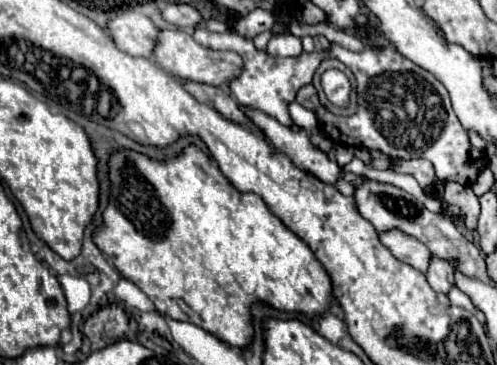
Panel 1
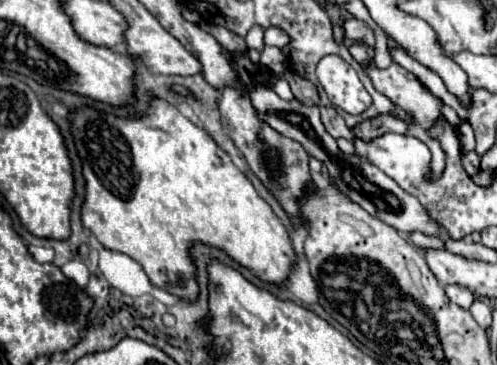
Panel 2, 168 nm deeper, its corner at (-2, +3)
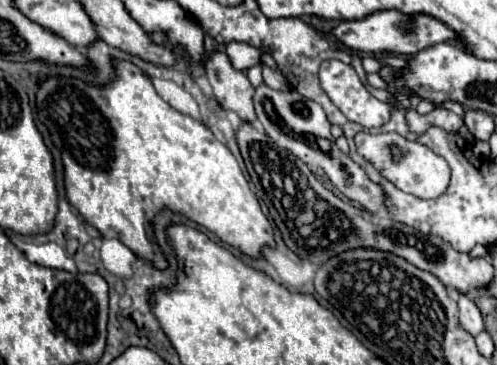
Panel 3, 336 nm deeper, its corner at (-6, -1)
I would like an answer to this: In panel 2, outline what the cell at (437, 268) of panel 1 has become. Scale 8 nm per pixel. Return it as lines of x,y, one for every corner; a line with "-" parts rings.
447,284
447,286
445,286
445,294
447,294
447,298
449,298
451,302
459,304
461,308
469,308
471,302
475,300
475,294
473,294
469,288
463,288
463,286
459,286
459,284

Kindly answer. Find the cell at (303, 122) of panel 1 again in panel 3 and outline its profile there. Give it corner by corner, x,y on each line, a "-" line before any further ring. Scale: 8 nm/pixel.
263,66
263,82
265,82
269,88
275,88
275,90
287,90
287,88
289,88
285,76
283,76
279,70
273,70
273,68
269,68
269,66

